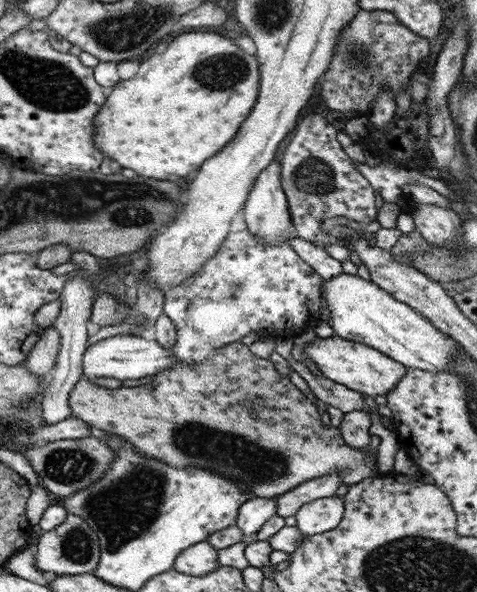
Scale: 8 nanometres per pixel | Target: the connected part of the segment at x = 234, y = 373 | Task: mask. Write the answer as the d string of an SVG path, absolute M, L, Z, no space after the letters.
M242 341L233 342L229 345L222 347L221 349L214 349L214 353L210 353L210 357L206 357L206 360L198 364L176 364L168 369L162 370L160 374L153 376L150 380L150 384L145 386L140 385L136 388L121 387L118 389L110 389L102 386L97 386L89 379L82 378L76 382L74 389L70 392L68 402L71 408L71 414L74 417L82 419L85 423L95 426L100 432L116 434L118 437L128 439L133 446L156 460L162 460L166 464L170 464L174 468L202 468L202 470L210 470L210 472L216 472L224 478L230 478L242 486L246 486L246 490L252 494L253 498L275 498L278 495L284 494L294 487L298 486L302 482L307 480L320 478L326 476L326 474L332 474L332 472L342 472L342 484L353 485L364 478L379 476L379 472L376 472L376 466L378 461L376 455L370 455L366 453L366 449L355 449L348 446L342 438L341 432L336 427L324 427L322 421L320 421L319 410L317 406L306 397L306 394L302 393L292 384L288 375L279 374L274 364L269 359L264 360L256 356L249 348L248 345L242 343Z

